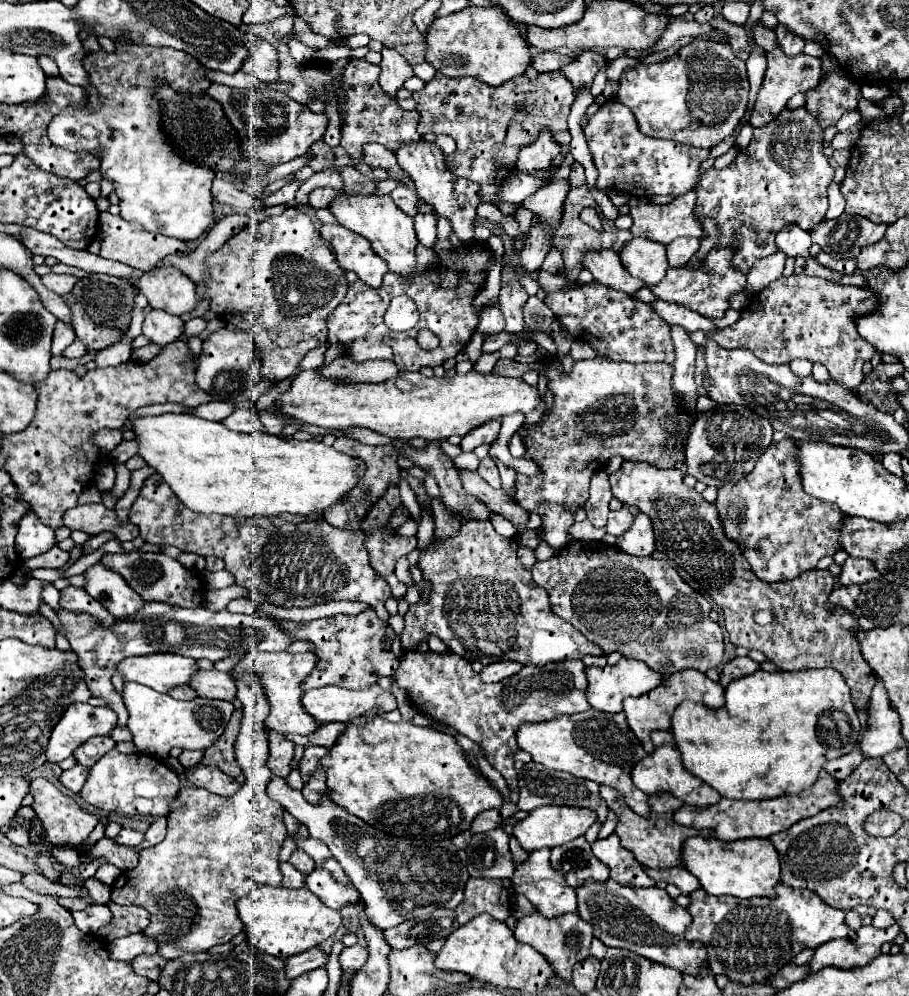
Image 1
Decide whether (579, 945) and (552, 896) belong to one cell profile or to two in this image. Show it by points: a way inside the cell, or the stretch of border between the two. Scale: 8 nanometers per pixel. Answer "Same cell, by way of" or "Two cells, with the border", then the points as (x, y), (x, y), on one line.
Two cells, with the border (534, 909), (537, 909), (544, 917), (547, 917), (548, 919), (553, 919), (555, 916), (565, 915), (566, 913), (577, 913)

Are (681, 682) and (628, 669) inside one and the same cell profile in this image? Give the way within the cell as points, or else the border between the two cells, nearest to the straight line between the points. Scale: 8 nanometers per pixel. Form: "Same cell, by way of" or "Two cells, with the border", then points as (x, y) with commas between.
Two cells, with the border (623, 711), (623, 700), (625, 698), (645, 695), (647, 692), (657, 688), (657, 686), (660, 686), (666, 677)

